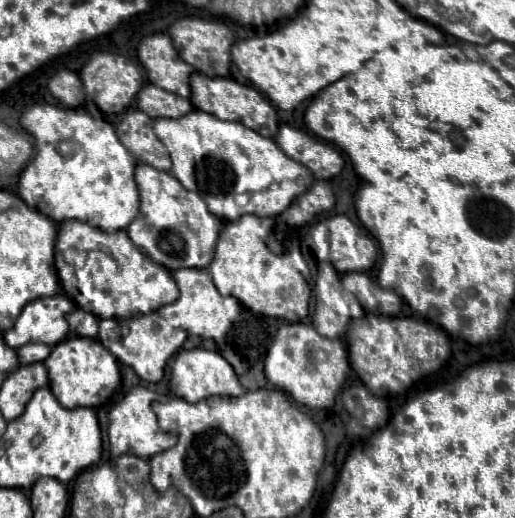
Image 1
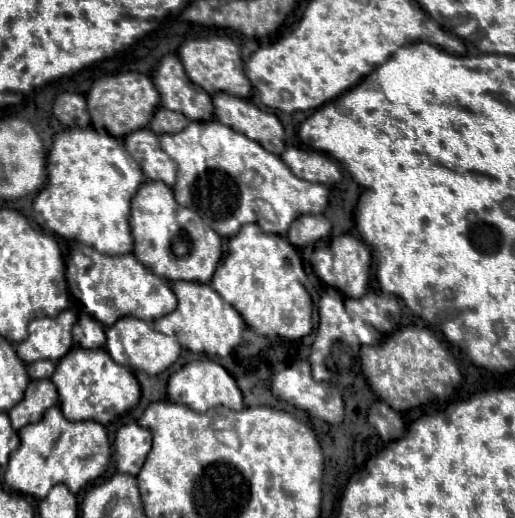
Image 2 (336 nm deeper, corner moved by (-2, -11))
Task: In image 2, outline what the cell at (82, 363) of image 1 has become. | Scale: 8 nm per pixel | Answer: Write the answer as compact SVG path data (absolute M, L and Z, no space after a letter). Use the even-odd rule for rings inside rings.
M74 348L70 350L56 366L52 382L60 394L62 414L72 420L96 420L100 424L112 422L116 416L134 408L140 400L140 384L130 374L128 368L116 364L104 348L86 350Z

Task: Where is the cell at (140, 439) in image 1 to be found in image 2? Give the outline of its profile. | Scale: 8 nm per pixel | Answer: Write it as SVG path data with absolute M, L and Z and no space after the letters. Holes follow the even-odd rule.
M124 424L116 432L114 440L114 460L118 472L128 472L136 476L146 462L152 448L152 434L140 424Z

